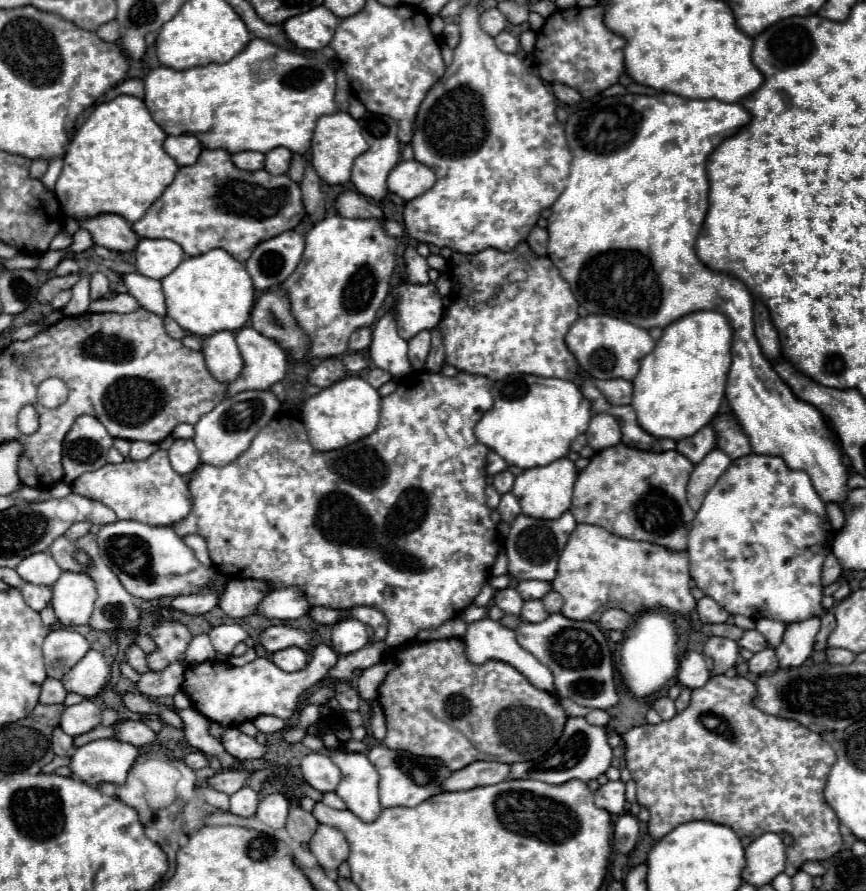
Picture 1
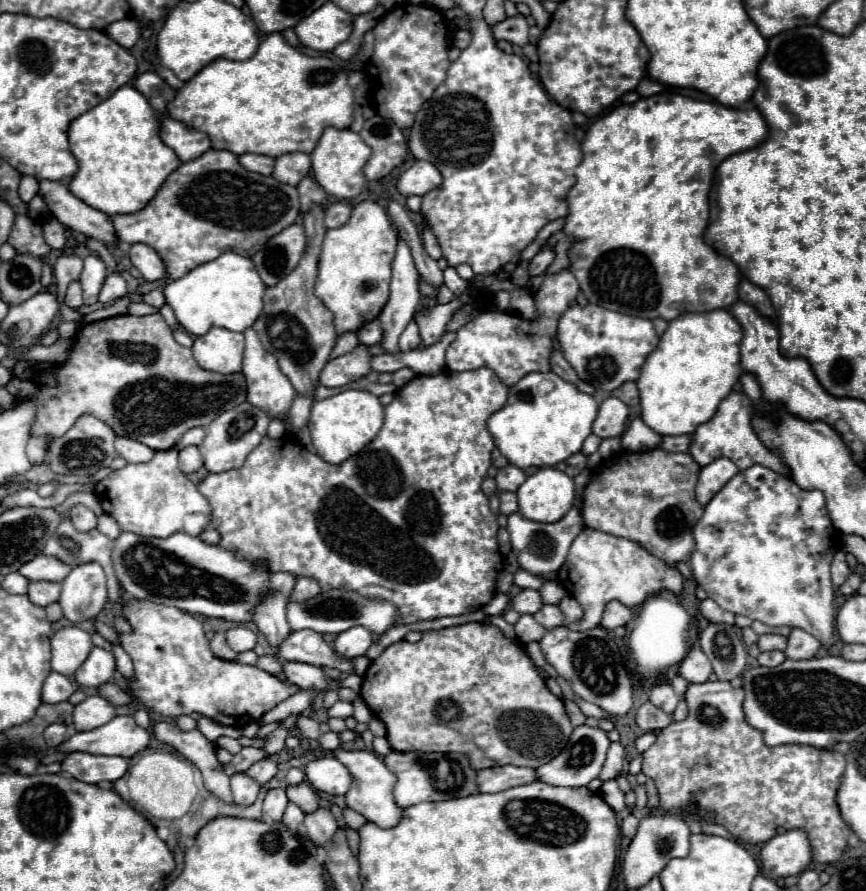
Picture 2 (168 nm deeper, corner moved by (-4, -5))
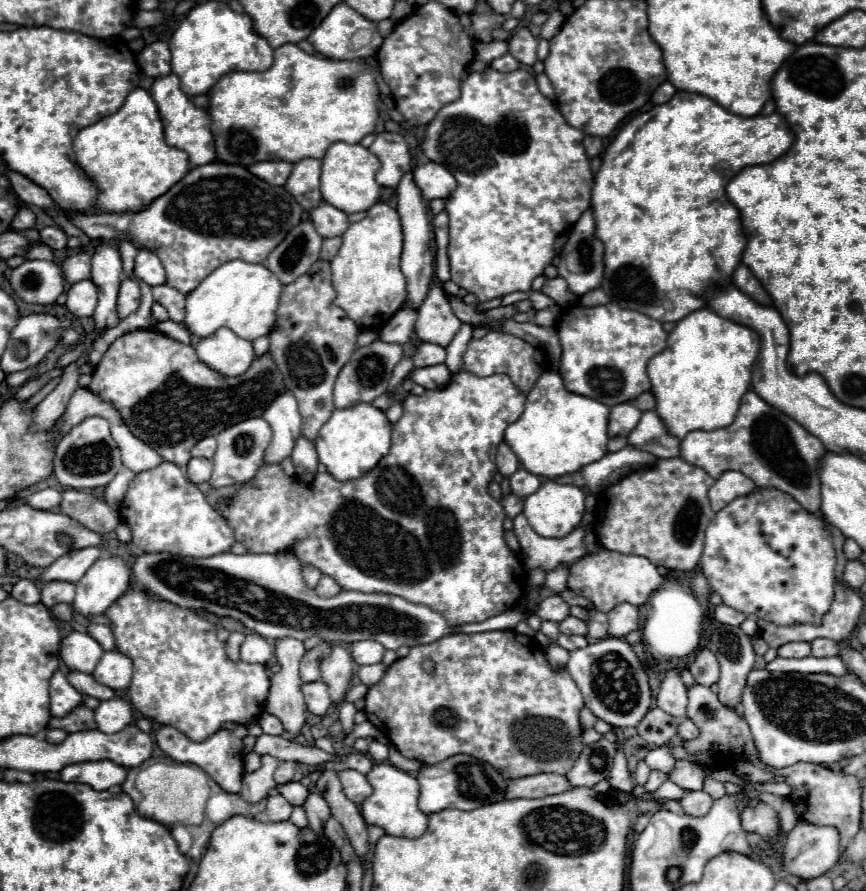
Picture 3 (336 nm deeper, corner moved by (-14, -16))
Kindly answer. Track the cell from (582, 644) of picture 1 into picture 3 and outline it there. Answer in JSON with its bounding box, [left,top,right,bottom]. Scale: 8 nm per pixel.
[566,638,652,728]

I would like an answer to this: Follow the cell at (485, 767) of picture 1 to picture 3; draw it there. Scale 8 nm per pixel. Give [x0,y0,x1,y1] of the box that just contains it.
[506,774,572,798]

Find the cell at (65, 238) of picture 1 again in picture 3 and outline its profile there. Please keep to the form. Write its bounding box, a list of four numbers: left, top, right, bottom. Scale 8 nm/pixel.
[40,226,68,250]

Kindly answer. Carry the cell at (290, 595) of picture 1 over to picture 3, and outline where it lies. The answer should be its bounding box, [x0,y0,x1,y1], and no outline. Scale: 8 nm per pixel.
[316,576,342,598]

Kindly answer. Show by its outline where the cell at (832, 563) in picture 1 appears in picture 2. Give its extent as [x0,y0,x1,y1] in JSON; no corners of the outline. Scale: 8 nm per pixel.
[832,549,850,587]

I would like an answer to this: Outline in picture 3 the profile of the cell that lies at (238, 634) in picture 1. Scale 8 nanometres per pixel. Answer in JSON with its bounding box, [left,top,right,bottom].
[240,634,274,664]

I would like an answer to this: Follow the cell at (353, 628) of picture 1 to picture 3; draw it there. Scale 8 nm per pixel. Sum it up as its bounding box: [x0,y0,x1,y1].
[352,640,386,666]

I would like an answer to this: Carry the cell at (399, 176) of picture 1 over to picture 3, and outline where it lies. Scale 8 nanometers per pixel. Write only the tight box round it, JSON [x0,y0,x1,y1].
[414,162,458,200]

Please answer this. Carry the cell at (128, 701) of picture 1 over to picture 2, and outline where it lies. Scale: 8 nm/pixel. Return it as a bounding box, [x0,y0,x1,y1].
[98,683,132,705]

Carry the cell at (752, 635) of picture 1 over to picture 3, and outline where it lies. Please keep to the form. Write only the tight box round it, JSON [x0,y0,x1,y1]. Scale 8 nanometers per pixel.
[778,642,810,658]

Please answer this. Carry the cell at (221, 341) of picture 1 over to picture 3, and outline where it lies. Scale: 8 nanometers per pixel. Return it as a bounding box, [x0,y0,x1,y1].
[196,328,256,376]

